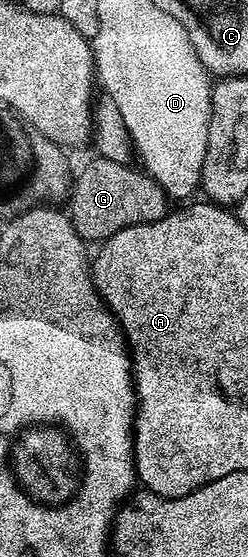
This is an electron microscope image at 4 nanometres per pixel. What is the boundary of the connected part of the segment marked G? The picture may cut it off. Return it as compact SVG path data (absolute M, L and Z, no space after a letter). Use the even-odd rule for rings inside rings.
M96 156L81 170L81 175L76 175L71 186L71 193L67 199L67 213L73 226L77 229L80 238L84 238L86 243L100 244L105 239L115 236L115 232L123 232L123 228L131 228L135 224L151 224L159 220L171 209L171 199L161 185L150 178L144 169L136 165L115 164L115 160L107 160Z

